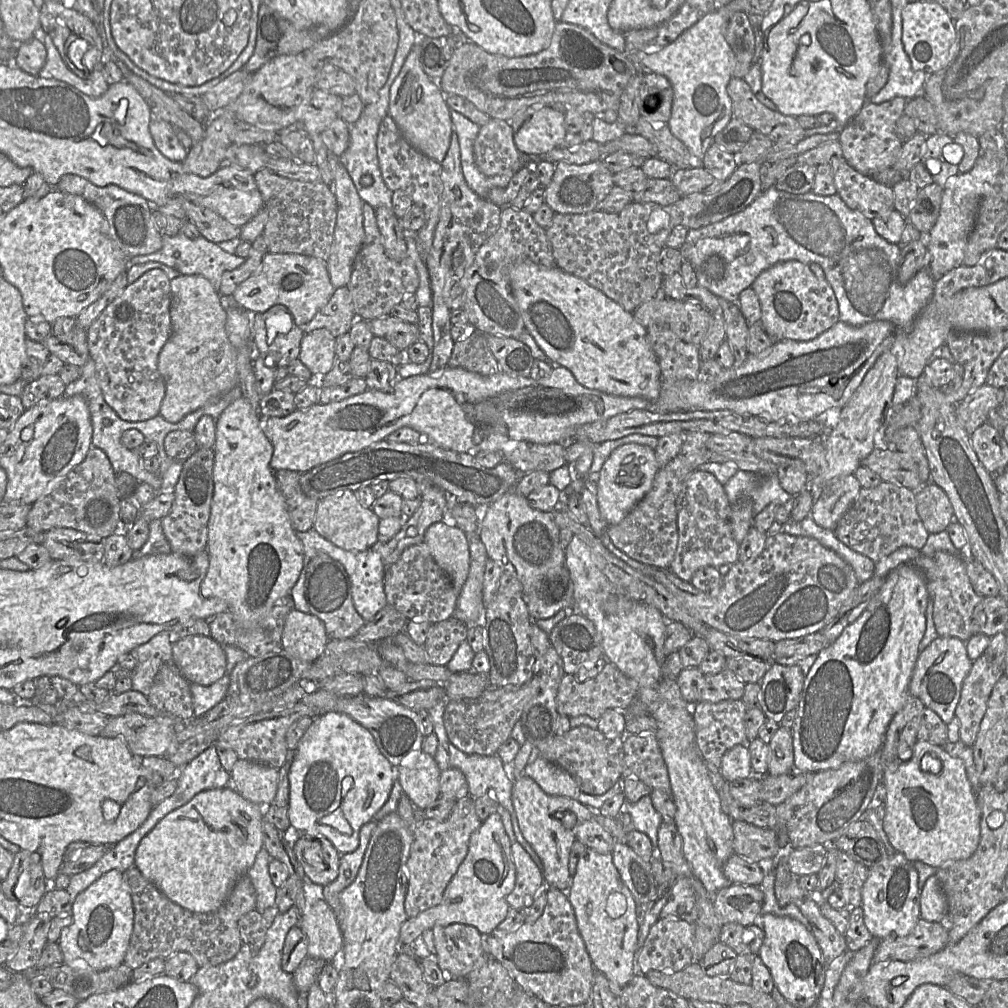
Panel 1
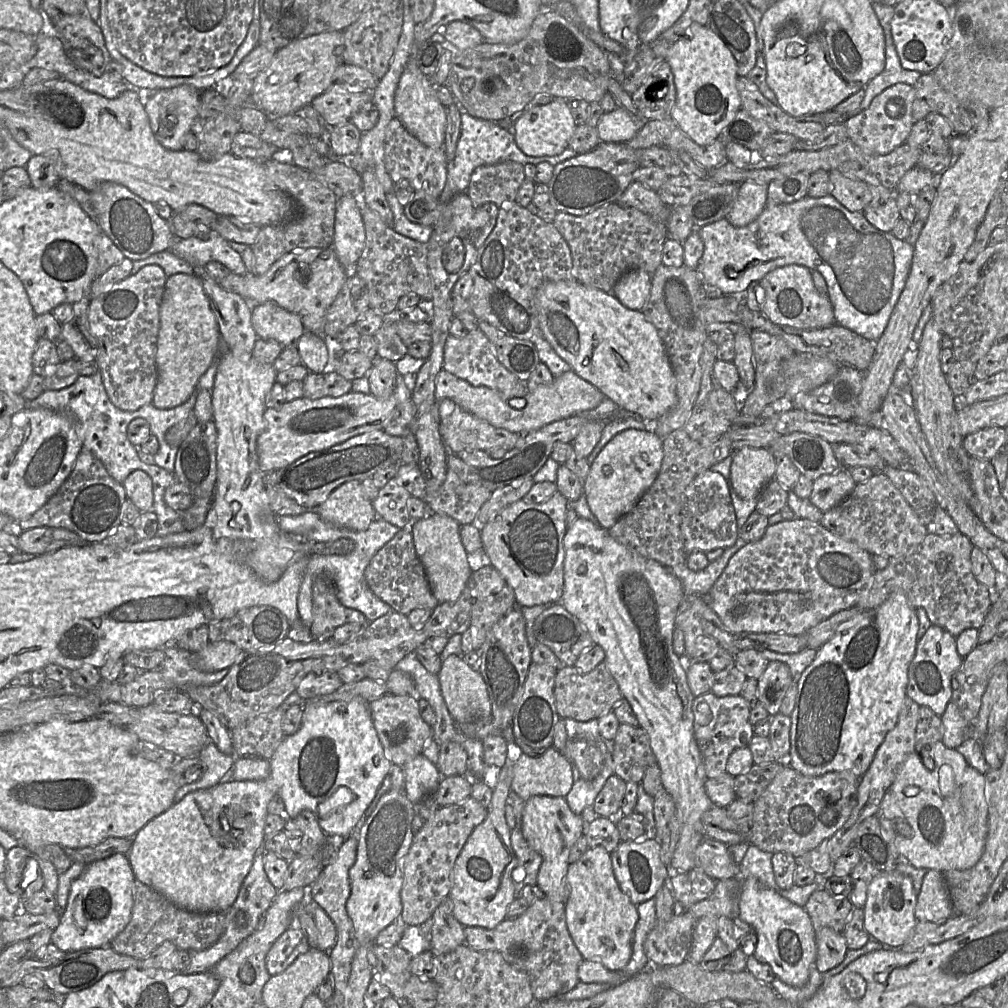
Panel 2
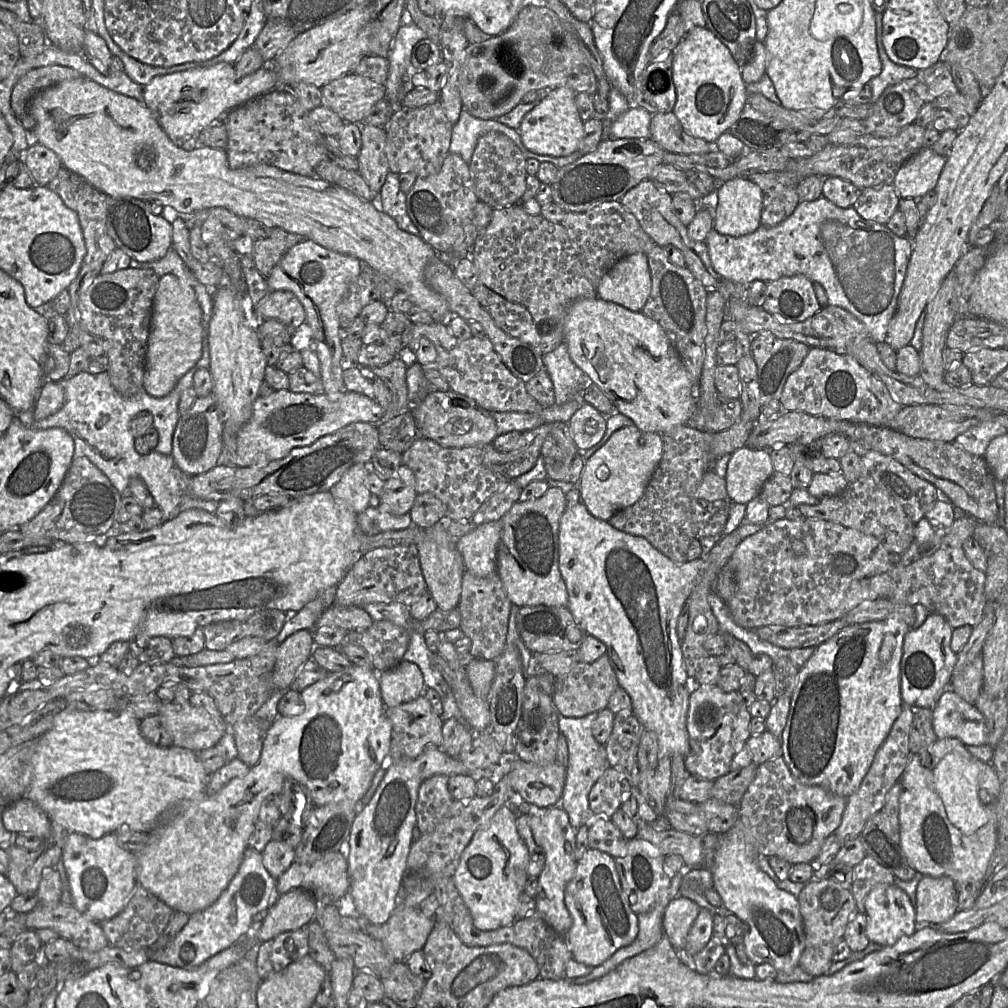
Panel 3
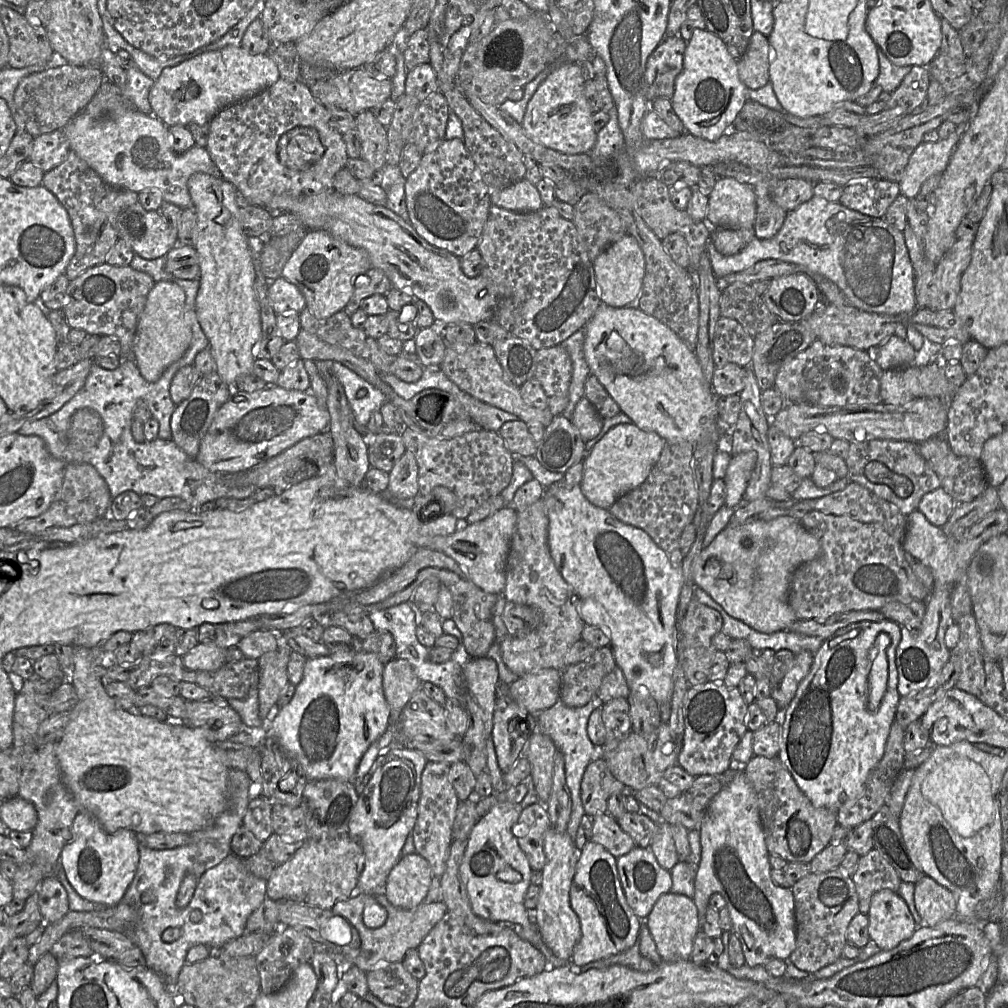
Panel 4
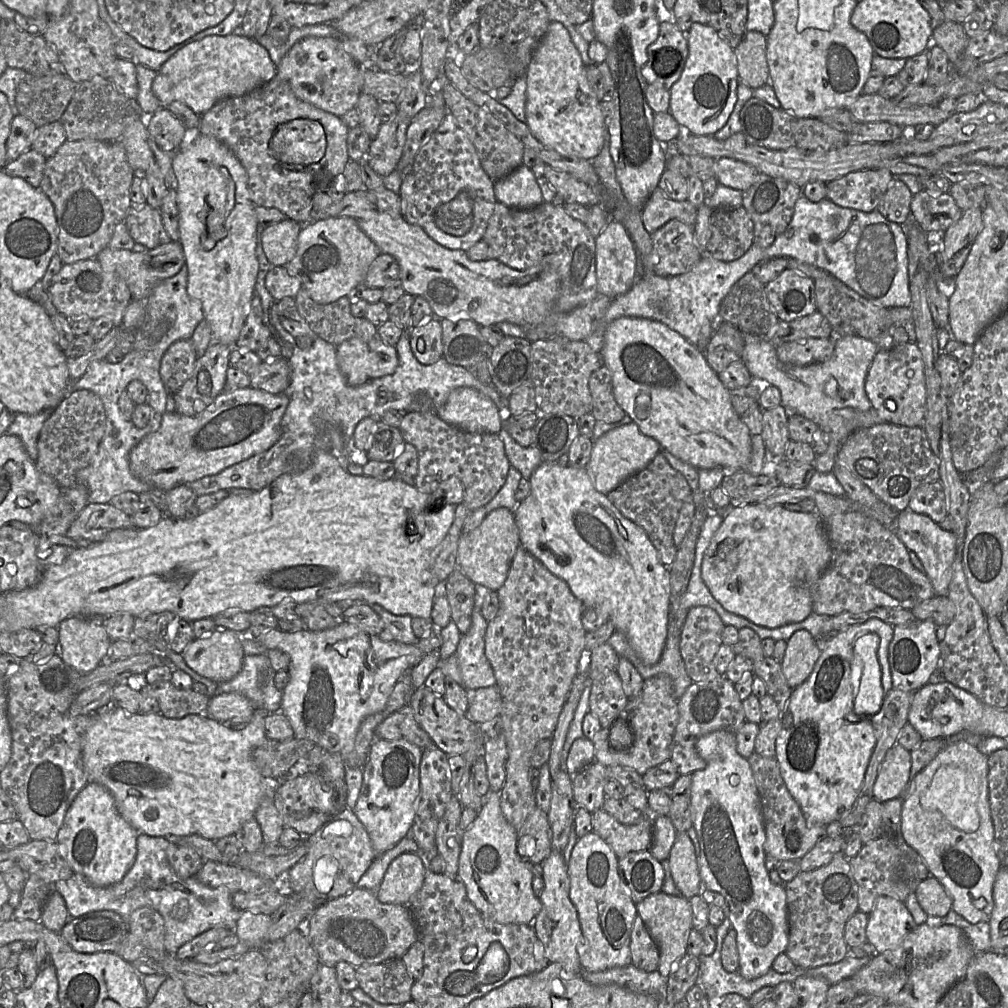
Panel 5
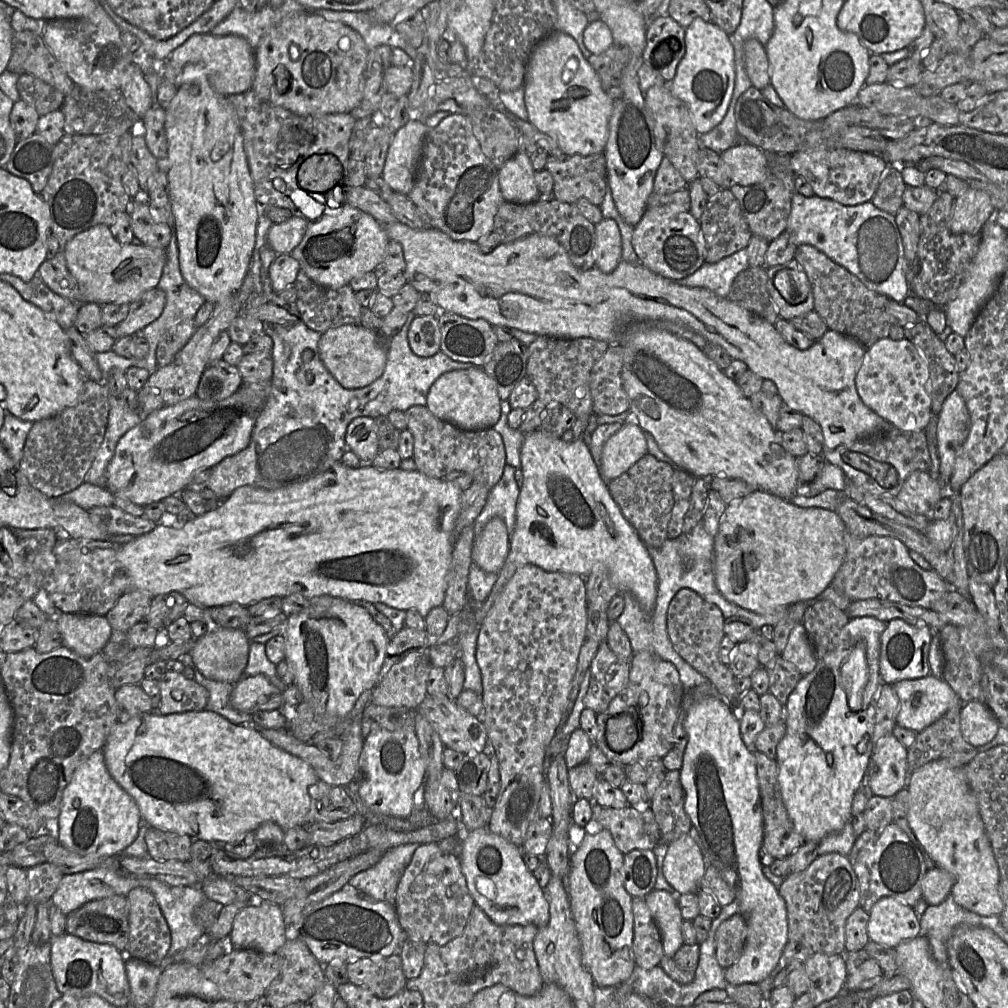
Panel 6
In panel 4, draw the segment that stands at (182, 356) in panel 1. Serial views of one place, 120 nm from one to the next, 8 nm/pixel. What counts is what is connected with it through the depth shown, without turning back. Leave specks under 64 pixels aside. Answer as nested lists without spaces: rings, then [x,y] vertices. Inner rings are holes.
[[[169,281],[156,282],[147,296],[133,341],[133,360],[142,377],[150,383],[158,381],[164,371],[179,360],[191,344],[192,330],[185,312],[185,298],[184,290]]]

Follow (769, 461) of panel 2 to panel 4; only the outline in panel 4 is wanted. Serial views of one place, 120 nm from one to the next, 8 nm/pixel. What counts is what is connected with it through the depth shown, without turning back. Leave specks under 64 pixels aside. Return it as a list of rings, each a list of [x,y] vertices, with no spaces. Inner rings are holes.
[[[755,451],[732,455],[723,478],[726,486],[725,506],[736,508],[743,502],[744,493],[756,461],[757,453]]]

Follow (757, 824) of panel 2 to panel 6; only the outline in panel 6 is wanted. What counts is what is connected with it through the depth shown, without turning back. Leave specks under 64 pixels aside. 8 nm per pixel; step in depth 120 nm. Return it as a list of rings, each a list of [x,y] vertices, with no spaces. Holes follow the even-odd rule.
[[[757,750],[753,751],[753,755],[756,761],[763,813],[764,836],[762,848],[774,859],[785,859],[802,846],[805,843],[805,839],[795,830],[783,803],[778,782],[778,764],[776,759],[770,759]]]

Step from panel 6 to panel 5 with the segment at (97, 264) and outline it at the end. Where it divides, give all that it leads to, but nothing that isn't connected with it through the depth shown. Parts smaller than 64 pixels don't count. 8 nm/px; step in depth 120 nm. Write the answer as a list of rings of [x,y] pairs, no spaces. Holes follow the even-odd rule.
[[[171,241],[145,252],[104,248],[95,258],[102,269],[121,277],[129,287],[132,300],[147,299],[154,287],[162,280],[176,275],[186,263],[185,253],[180,242]]]

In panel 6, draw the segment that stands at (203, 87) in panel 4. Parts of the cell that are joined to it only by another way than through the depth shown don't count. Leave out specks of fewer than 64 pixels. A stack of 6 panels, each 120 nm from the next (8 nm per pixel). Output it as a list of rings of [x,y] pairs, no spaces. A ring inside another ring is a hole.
[[[210,33],[194,34],[177,47],[164,61],[160,76],[178,88],[186,65],[203,67],[211,87],[219,94],[230,96],[251,90],[256,72],[254,48],[241,36],[215,36]]]

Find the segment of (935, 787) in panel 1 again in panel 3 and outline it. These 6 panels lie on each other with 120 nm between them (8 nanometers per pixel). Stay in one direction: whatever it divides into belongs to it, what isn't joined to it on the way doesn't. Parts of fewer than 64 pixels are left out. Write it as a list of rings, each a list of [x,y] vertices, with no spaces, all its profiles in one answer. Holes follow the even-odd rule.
[[[945,738],[937,739],[927,750],[927,753],[931,756],[931,764],[929,767],[925,767],[921,763],[920,754],[912,754],[910,752],[910,759],[908,764],[900,778],[899,782],[901,784],[901,794],[899,797],[899,836],[900,836],[900,846],[909,862],[909,864],[919,873],[931,877],[941,877],[946,876],[953,880],[957,889],[957,902],[958,911],[966,911],[971,909],[979,895],[981,894],[983,888],[985,887],[988,880],[986,880],[986,872],[988,869],[989,862],[995,851],[997,845],[997,816],[995,812],[994,804],[984,804],[979,798],[980,790],[987,790],[987,792],[999,799],[1000,795],[1000,782],[996,771],[991,763],[985,763],[975,758],[967,750],[966,745],[964,745],[957,738]]]

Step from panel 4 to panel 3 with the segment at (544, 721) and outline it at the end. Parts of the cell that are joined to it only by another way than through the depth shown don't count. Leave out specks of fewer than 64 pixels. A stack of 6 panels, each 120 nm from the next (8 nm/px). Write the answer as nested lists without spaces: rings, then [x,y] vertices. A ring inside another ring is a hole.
[[[558,713],[559,731],[566,737],[568,746],[566,782],[560,805],[567,812],[574,829],[578,829],[585,823],[588,815],[593,814],[589,808],[589,793],[597,780],[611,767],[605,745],[599,743],[592,734],[592,724],[596,717],[597,713],[580,718],[565,717]]]

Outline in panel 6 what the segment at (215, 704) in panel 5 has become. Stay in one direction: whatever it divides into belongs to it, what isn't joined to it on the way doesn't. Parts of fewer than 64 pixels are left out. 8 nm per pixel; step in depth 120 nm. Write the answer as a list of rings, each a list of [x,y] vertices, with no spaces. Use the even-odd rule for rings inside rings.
[[[262,674],[240,679],[230,694],[232,707],[253,714],[275,710],[284,704],[283,692]]]

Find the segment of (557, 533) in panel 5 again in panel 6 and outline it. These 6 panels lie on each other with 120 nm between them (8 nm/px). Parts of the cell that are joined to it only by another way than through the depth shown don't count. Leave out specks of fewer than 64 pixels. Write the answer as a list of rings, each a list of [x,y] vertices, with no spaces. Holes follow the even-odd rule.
[[[537,429],[524,435],[520,460],[524,480],[516,505],[516,526],[510,536],[509,553],[489,595],[475,613],[476,623],[480,625],[483,622],[515,571],[528,564],[548,572],[577,574],[584,578],[595,565],[603,564],[618,593],[632,595],[645,612],[652,613],[657,598],[657,573],[652,558],[646,545],[613,500],[608,481],[601,477],[583,440],[580,438],[566,442]]]

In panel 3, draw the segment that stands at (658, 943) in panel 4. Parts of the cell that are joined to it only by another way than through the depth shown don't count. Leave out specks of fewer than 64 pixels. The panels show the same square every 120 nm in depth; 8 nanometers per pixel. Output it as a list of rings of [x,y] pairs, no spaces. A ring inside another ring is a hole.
[[[683,896],[675,897],[665,908],[663,931],[675,950],[685,948],[688,932],[700,910],[697,903]]]

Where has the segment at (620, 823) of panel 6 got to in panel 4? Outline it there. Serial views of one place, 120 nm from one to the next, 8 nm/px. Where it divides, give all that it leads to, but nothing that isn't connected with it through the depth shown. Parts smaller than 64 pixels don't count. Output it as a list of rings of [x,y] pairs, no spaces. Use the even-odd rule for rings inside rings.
[[[610,814],[596,815],[593,818],[591,840],[602,845],[614,857],[619,858],[636,847],[633,839],[624,832],[617,820]]]

